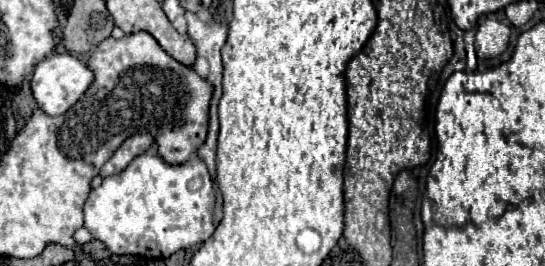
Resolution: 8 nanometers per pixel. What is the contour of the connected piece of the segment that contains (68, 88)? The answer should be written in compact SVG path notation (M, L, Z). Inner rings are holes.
M64 52L64 54L52 54L52 56L44 58L42 62L38 62L34 68L34 76L32 76L30 86L32 86L32 94L38 102L38 106L46 114L58 116L58 114L64 114L70 106L74 106L80 100L80 96L90 88L92 80L94 80L92 70L76 56Z

